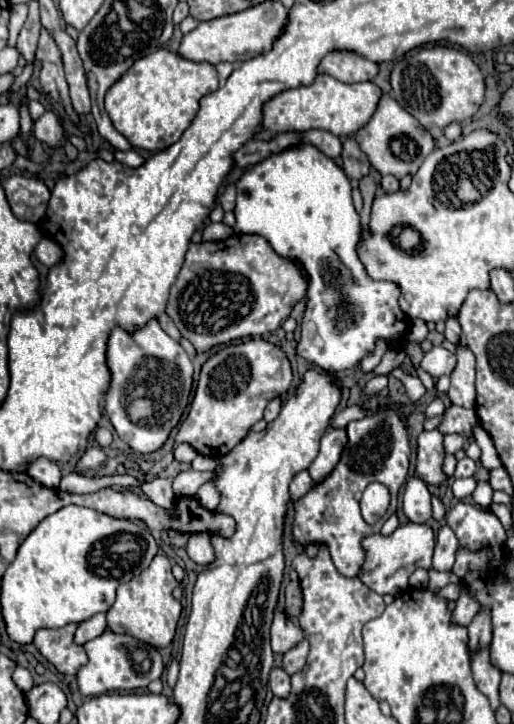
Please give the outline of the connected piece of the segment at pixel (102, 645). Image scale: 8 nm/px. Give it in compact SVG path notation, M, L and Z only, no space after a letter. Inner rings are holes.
M106 629L96 639L84 643L84 649L88 655L88 663L78 669L76 681L80 693L86 697L102 695L106 691L130 691L130 689L148 687L148 683L160 679L164 671L164 663L156 647L140 639L134 639L130 635L118 635L110 629Z

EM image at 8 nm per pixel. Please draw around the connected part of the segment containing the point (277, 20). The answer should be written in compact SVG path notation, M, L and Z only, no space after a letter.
M264 1L254 9L246 9L246 13L234 13L230 17L218 17L214 21L202 21L186 33L180 41L178 53L190 61L206 61L206 63L220 63L220 61L248 61L250 57L258 57L270 51L270 45L278 33L282 33L282 25L286 25L286 7L280 1Z

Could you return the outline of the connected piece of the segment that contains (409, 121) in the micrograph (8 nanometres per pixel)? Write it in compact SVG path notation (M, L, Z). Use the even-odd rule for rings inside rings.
M384 95L378 103L378 109L376 113L372 115L372 119L368 121L366 127L362 127L358 133L356 133L356 143L360 145L360 149L368 155L368 161L370 161L370 167L376 169L380 175L394 175L396 179L402 179L406 175L414 175L418 171L418 167L422 165L422 161L432 153L434 149L434 139L430 135L430 131L426 127L422 127L406 109L402 109L392 97ZM408 139L414 139L416 145L418 145L418 155L410 161L404 161L402 157L398 157L394 151L392 151L392 141L408 141Z

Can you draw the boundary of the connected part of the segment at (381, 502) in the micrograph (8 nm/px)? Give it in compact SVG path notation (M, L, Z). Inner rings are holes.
M370 483L364 490L360 500L360 509L363 519L372 525L376 523L388 509L390 493L382 483Z

